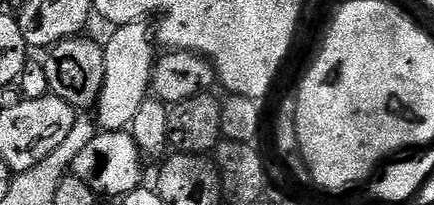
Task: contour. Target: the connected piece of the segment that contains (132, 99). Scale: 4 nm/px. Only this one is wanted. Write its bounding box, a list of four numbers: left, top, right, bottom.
[95,22,157,131]

